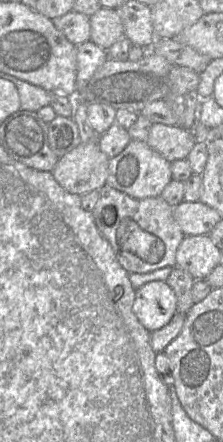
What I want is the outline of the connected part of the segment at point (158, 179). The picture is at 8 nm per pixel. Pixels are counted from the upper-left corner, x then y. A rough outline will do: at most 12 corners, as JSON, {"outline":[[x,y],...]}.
{"outline":[[131,140],[109,158],[106,184],[132,198],[158,197],[170,162]]}

